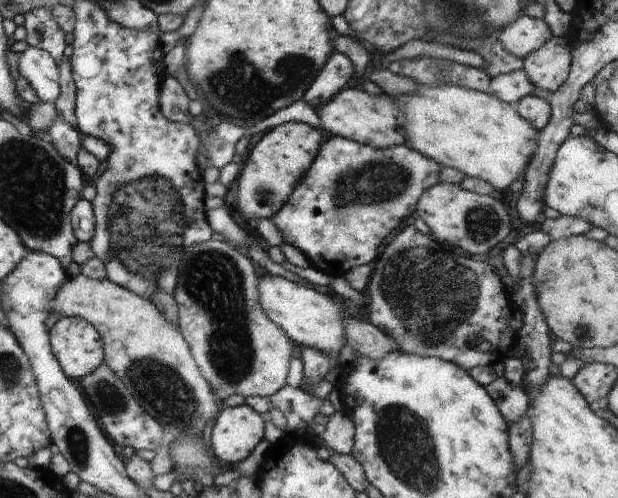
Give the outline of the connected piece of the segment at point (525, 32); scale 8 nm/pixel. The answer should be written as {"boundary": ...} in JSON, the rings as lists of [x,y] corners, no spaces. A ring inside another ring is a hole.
{"boundary":[[[521,16],[498,33],[498,40],[509,53],[524,58],[528,53],[547,43],[551,36],[549,25],[544,19]]]}

